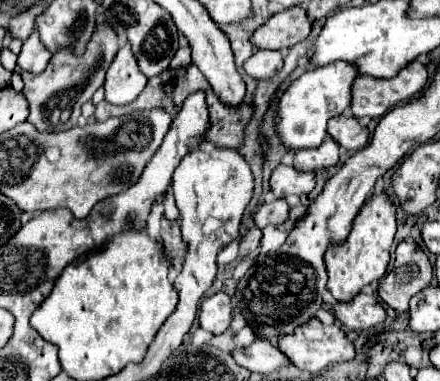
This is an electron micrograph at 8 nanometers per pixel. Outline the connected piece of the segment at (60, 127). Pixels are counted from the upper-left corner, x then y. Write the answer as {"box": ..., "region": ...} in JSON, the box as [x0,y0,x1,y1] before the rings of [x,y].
{"box":[16,26,118,132],"region":[[[104,26],[102,30],[96,30],[86,54],[76,58],[72,52],[56,52],[56,56],[52,56],[52,60],[48,62],[48,68],[34,76],[34,74],[26,74],[20,68],[16,68],[16,72],[22,74],[24,78],[24,90],[22,94],[28,100],[30,106],[30,114],[28,114],[28,122],[32,122],[38,132],[66,132],[74,126],[78,126],[78,118],[80,118],[80,106],[84,102],[88,102],[92,98],[92,94],[104,84],[104,76],[106,70],[110,68],[116,52],[118,52],[118,36],[110,26]]]}

